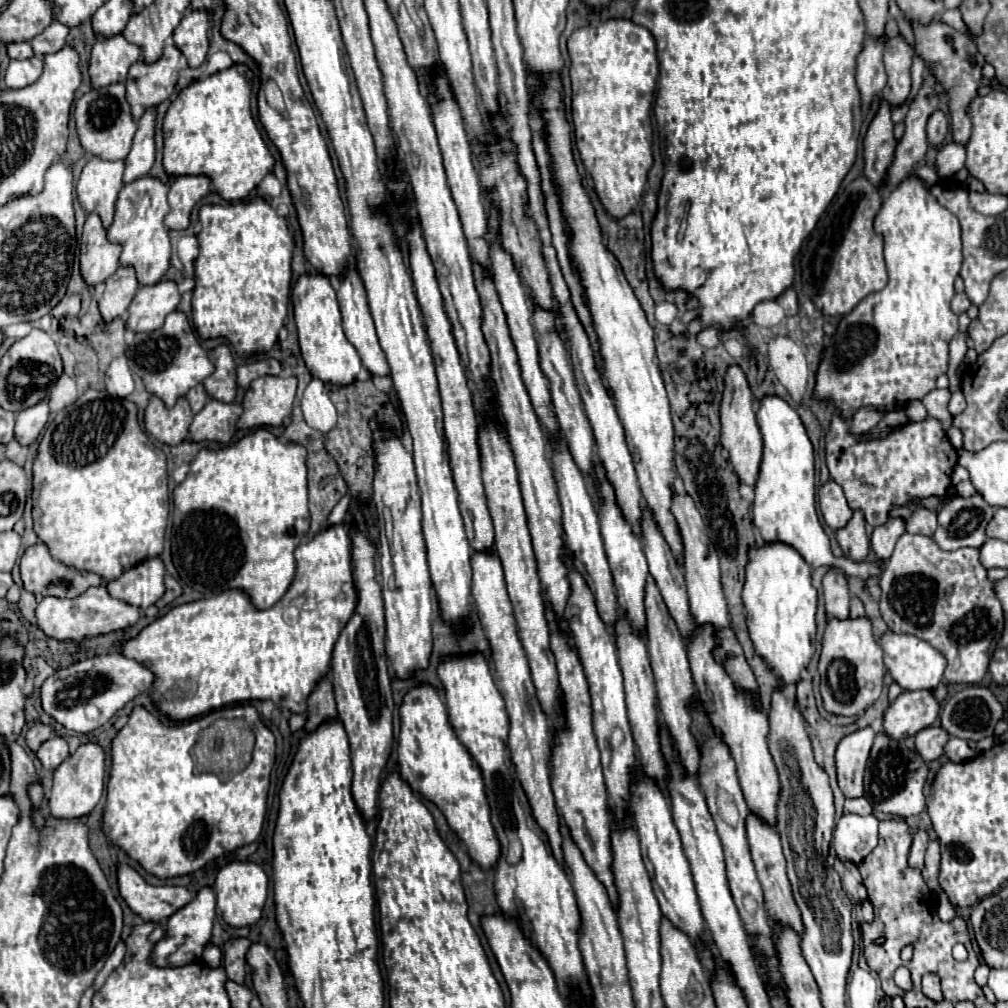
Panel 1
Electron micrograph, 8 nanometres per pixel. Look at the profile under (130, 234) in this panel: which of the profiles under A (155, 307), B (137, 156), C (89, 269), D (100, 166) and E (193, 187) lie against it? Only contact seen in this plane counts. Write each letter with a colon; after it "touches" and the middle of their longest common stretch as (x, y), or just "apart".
A: touches (150, 284)
B: touches (136, 178)
C: touches (117, 243)
D: touches (116, 205)
E: touches (168, 211)

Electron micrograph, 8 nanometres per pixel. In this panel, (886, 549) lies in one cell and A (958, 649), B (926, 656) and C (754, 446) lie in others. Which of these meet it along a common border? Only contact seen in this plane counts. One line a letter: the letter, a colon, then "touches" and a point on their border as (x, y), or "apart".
A: touches (894, 547)
B: apart
C: apart

